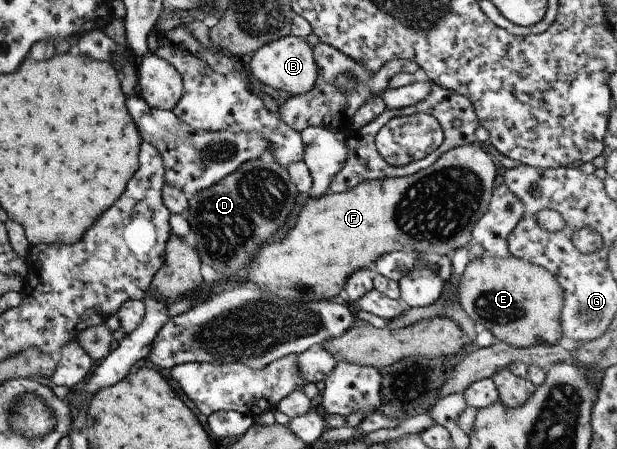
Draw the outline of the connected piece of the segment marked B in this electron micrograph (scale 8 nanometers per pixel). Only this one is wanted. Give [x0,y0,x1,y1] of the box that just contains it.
[247,34,320,95]

